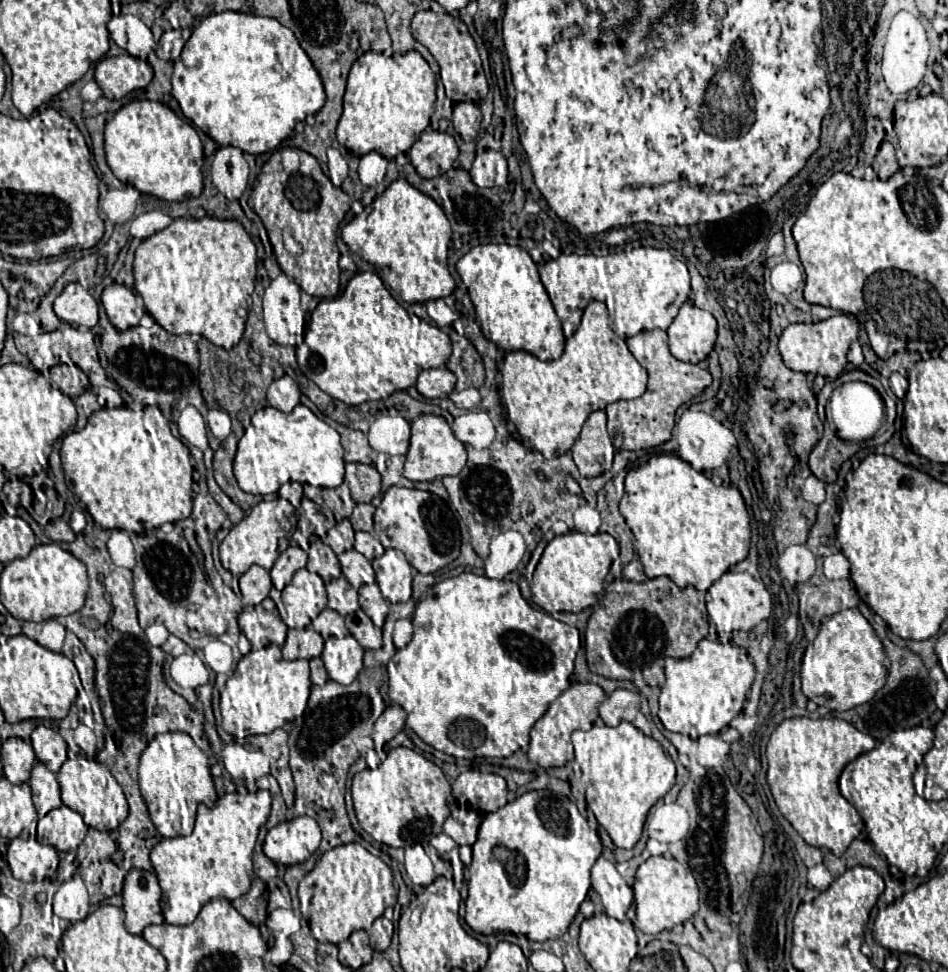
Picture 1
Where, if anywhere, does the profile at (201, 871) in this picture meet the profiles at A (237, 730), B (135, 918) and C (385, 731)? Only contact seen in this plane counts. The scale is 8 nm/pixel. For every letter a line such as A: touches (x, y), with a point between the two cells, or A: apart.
A: apart
B: touches (161, 894)
C: apart

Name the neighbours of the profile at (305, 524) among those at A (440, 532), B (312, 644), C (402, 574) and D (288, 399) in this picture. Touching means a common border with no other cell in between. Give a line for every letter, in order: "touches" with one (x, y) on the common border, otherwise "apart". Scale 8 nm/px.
A: apart
B: apart
C: apart
D: apart

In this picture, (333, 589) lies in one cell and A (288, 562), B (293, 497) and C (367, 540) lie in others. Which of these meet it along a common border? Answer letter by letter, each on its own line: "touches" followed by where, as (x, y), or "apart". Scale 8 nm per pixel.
A: apart
B: apart
C: apart

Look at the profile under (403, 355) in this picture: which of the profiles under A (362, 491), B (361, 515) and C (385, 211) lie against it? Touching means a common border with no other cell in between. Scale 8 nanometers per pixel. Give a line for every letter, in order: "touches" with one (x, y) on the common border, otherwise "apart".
A: apart
B: apart
C: touches (382, 281)

